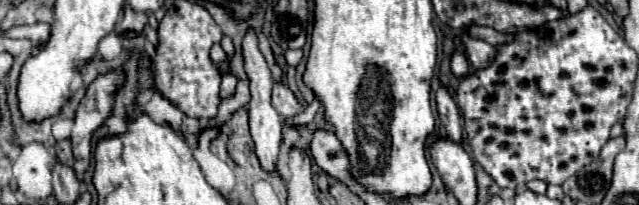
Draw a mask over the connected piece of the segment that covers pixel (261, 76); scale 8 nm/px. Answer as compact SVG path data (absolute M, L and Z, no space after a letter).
M248 29L242 39L242 55L244 55L244 69L250 81L250 103L248 103L248 113L250 113L250 133L256 143L256 153L258 159L262 161L262 167L266 171L274 171L278 163L278 153L280 153L280 129L282 129L282 117L278 111L270 105L270 89L274 85L272 73L264 61L264 55L258 49L258 39L256 39L256 29Z

